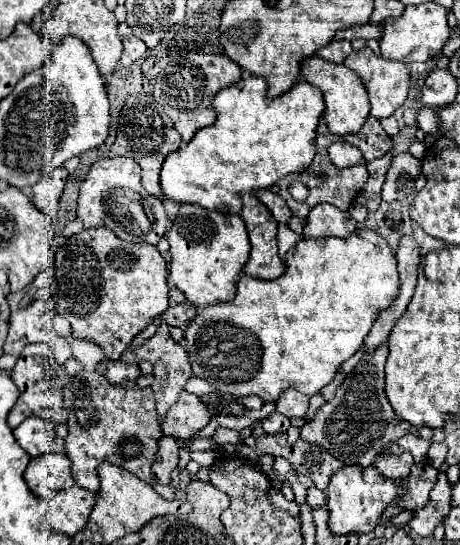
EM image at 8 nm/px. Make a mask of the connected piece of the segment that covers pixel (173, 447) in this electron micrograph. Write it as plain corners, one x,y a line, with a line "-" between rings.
163,436
159,440
159,450
155,462
151,464
153,480
159,484
171,484
171,472
177,468
179,462
179,446
173,436

